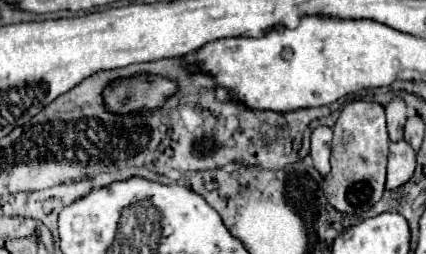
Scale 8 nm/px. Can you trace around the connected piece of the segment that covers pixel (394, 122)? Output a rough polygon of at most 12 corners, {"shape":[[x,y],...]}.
{"shape":[[394,97],[386,105],[390,141],[404,135],[406,103]]}

